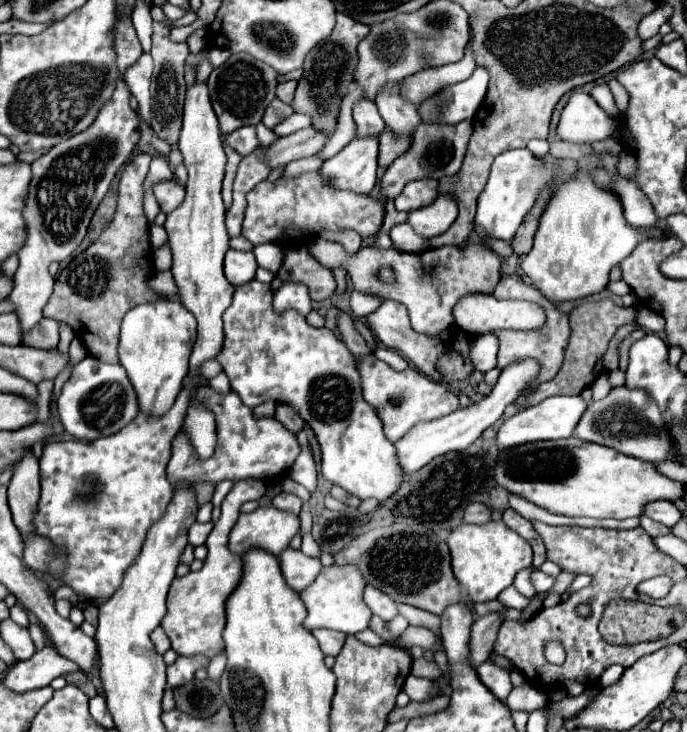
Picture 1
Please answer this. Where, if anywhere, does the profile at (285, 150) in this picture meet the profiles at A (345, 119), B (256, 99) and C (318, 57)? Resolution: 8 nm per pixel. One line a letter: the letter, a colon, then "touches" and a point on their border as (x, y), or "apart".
A: touches (325, 144)
B: apart
C: touches (320, 130)

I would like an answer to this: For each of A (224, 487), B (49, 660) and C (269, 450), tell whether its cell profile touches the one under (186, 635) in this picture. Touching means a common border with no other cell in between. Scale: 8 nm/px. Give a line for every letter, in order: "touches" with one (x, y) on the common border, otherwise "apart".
A: touches (227, 494)
B: apart
C: touches (248, 478)

